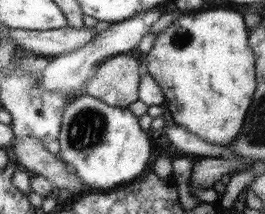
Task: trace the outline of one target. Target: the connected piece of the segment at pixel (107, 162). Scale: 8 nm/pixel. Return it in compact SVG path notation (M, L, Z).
M84 94L68 103L63 112L59 142L58 157L74 168L74 172L91 191L112 191L115 188L126 187L140 180L151 168L152 142L147 132L140 127L138 117L128 108L113 107L90 95Z

